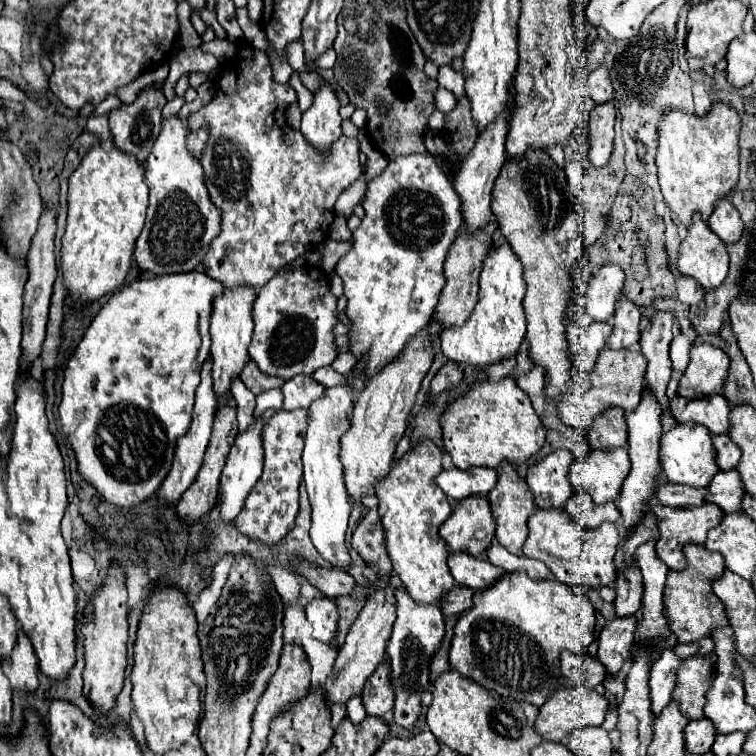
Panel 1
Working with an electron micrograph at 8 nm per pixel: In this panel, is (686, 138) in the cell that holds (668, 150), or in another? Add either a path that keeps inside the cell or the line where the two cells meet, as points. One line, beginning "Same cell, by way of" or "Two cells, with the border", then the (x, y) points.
Same cell, by way of (666, 149)

